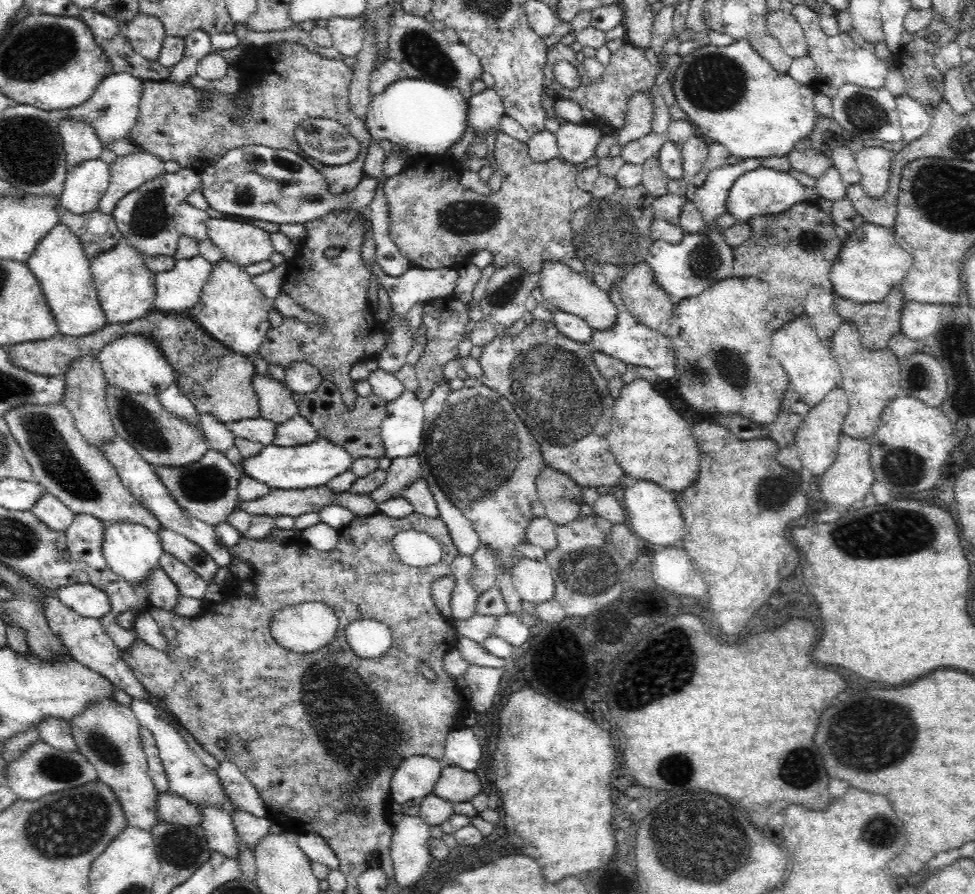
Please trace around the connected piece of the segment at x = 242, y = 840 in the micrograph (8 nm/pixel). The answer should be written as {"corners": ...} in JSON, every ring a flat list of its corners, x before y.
{"corners":[[236,812,232,816,234,827,236,828,236,835,238,835,238,843,240,848,254,849,264,836,269,833,269,828,272,823,271,818,261,818,254,816,248,812]]}

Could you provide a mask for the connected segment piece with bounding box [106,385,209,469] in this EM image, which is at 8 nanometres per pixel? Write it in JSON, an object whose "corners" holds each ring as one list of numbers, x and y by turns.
{"corners":[[107,385,106,403,112,416,117,436,131,444,136,452,152,467,186,468,192,466,208,452,209,446,198,426,164,409,158,396,131,394]]}

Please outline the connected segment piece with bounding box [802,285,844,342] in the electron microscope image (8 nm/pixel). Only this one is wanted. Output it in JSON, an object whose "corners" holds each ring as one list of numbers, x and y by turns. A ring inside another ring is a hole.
{"corners":[[814,285,808,290,802,303,818,337,826,342,830,341,833,333,844,322,843,318,834,310,833,298,833,291,828,292,822,287]]}

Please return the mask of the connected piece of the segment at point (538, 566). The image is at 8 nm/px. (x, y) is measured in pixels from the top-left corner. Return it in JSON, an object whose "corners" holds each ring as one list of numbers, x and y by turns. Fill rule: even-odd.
{"corners":[[522,557,510,570,511,581,520,600,526,602,544,602,554,596,554,581,551,568,543,559]]}

